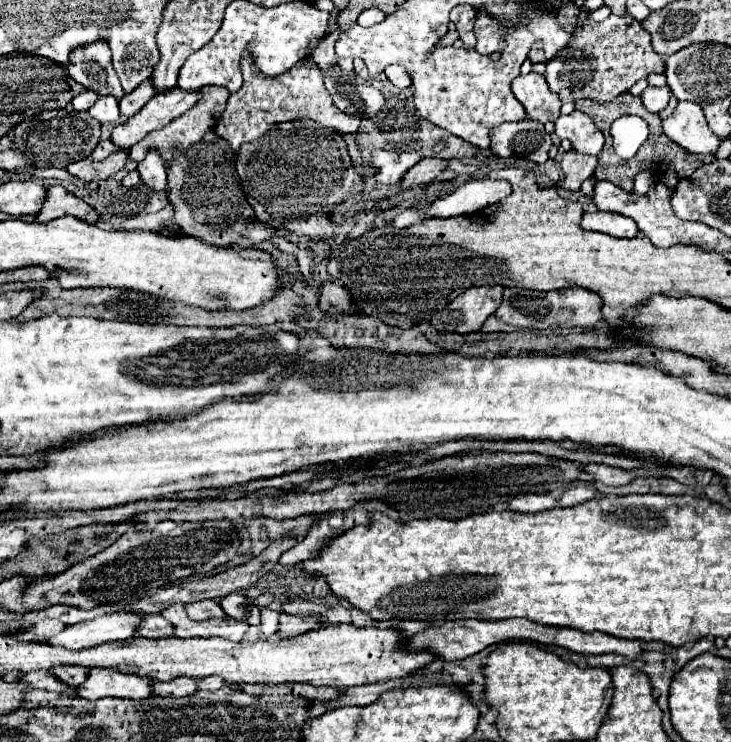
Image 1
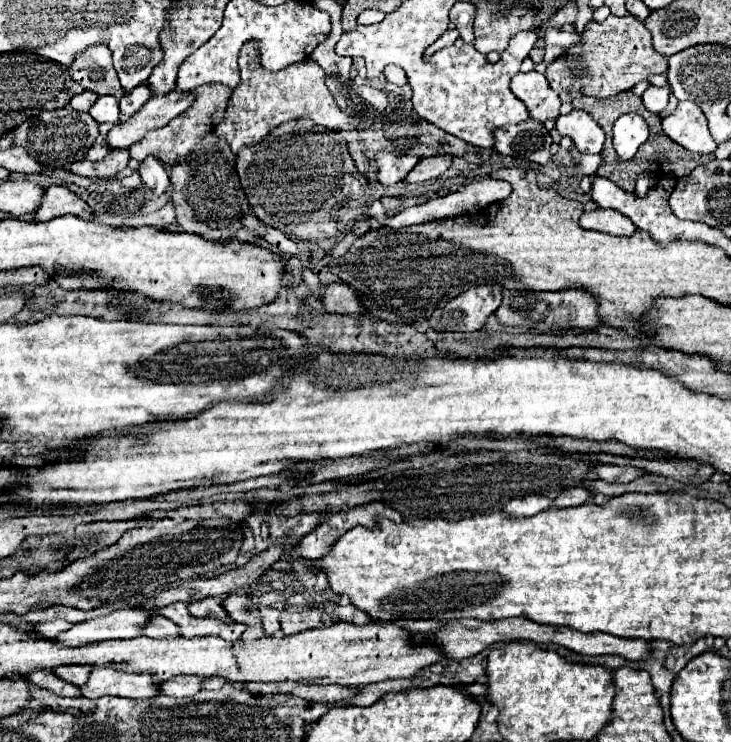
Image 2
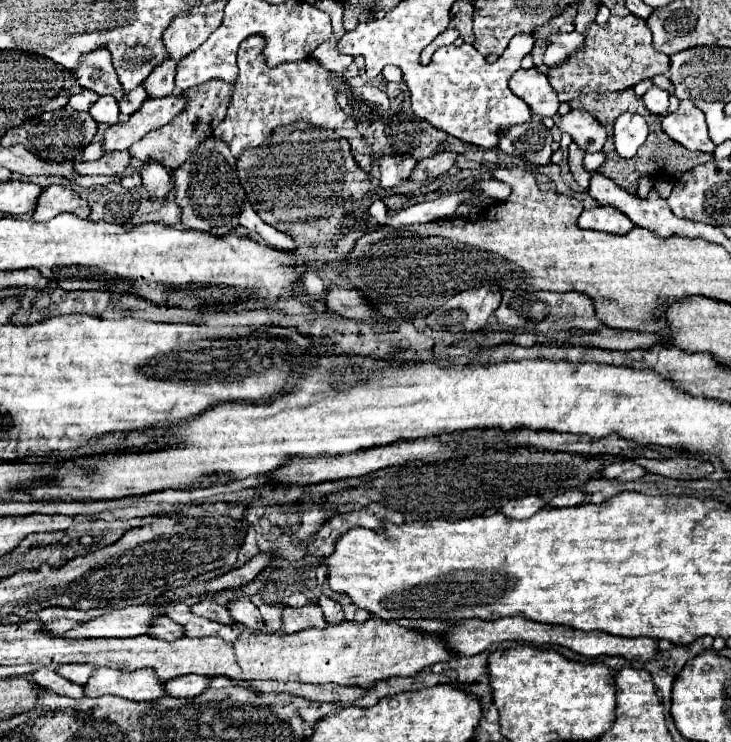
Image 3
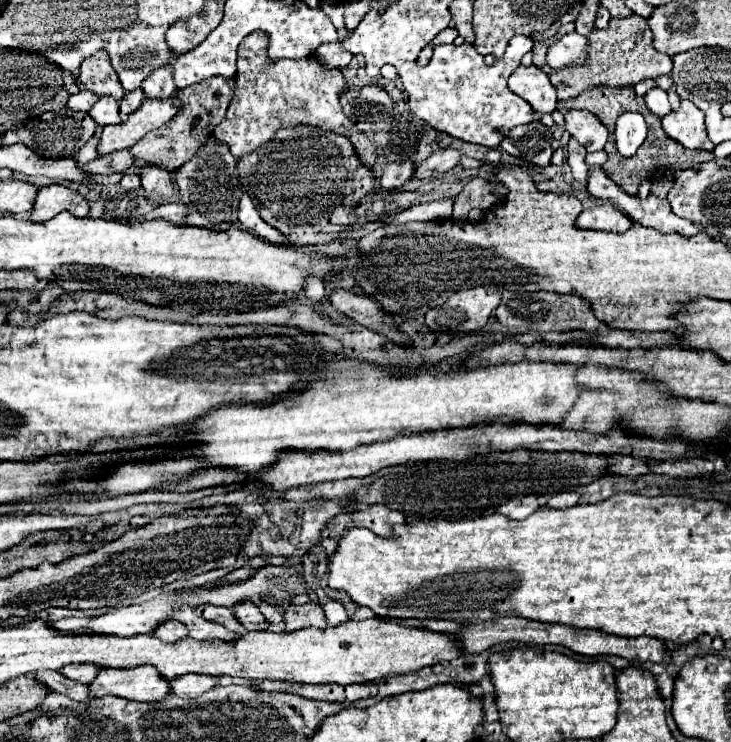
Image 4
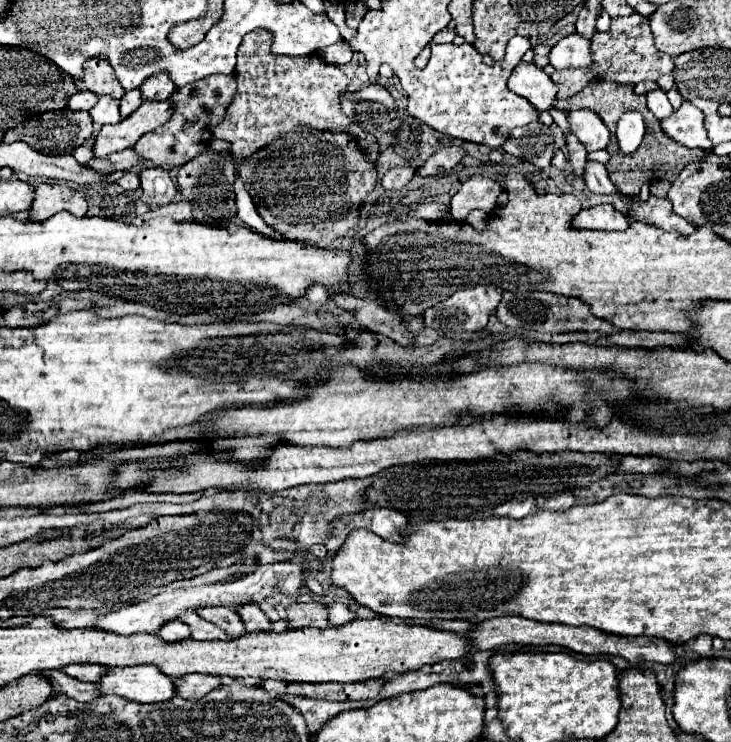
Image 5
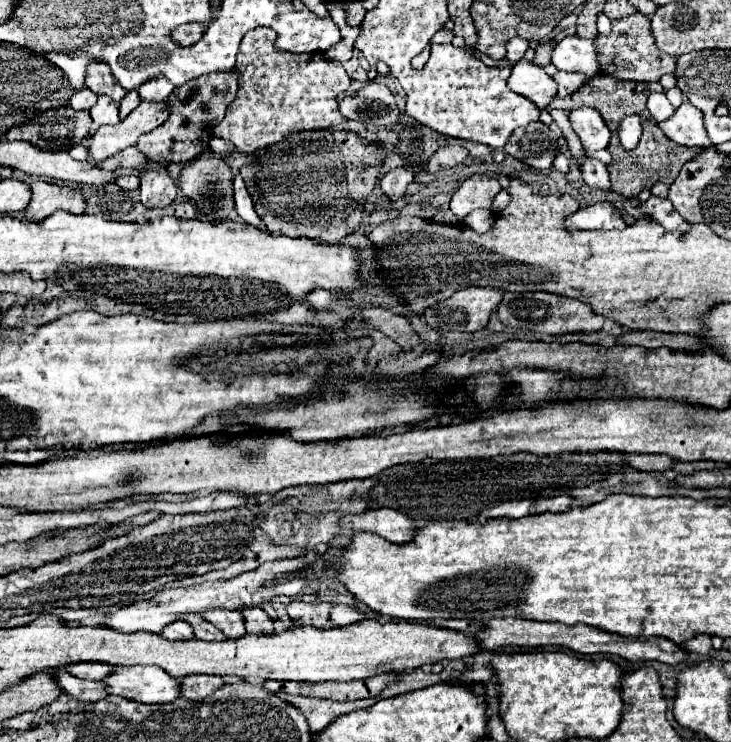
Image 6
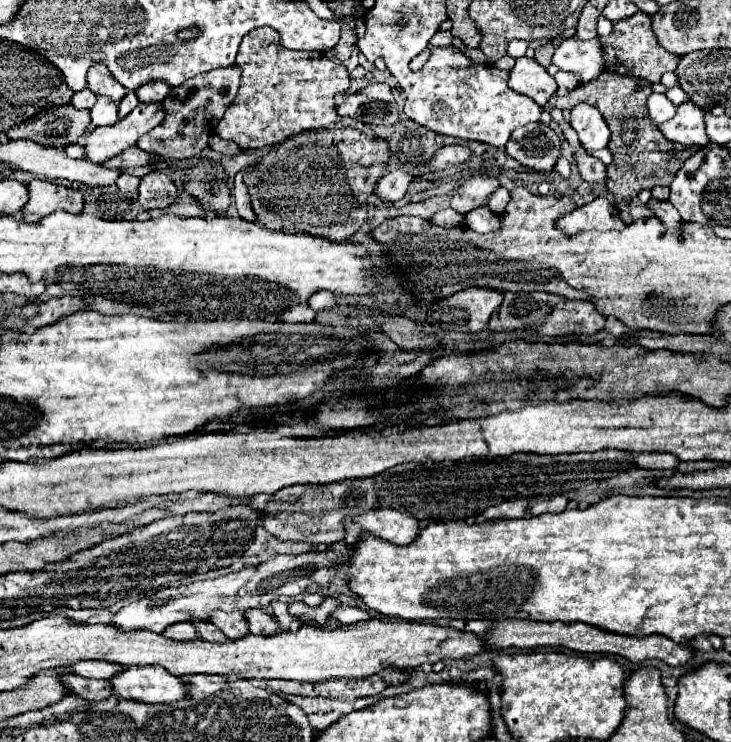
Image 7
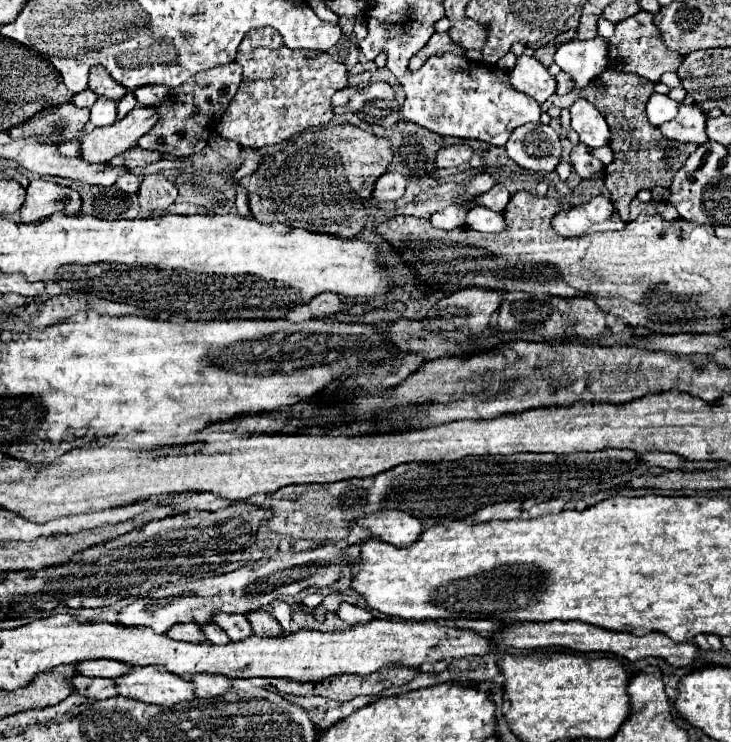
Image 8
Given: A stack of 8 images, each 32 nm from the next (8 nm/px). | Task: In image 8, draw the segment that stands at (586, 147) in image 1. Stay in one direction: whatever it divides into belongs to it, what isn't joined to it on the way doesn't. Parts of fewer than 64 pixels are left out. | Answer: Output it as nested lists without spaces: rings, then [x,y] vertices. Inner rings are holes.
[[[576,100],[570,108],[571,127],[578,132],[580,142],[588,148],[602,148],[610,140],[610,128],[604,116],[586,100]]]

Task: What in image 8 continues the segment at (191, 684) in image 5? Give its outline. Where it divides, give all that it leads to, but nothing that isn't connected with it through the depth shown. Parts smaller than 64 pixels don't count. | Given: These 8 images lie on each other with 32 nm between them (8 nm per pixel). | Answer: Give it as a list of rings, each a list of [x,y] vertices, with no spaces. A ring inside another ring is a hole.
[[[192,674],[184,676],[184,680],[190,680],[194,684],[194,696],[196,698],[214,698],[224,694],[230,688],[230,678],[220,674]]]

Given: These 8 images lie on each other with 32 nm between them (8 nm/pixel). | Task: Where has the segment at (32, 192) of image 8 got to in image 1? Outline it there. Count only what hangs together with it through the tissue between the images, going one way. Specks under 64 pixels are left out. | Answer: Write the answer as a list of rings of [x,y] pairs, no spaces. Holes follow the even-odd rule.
[[[52,186],[48,190],[46,202],[36,216],[38,222],[50,222],[60,216],[76,216],[88,224],[96,224],[100,218],[100,212],[96,212],[92,206],[88,206],[84,200],[78,200],[76,196],[68,194],[62,186]]]

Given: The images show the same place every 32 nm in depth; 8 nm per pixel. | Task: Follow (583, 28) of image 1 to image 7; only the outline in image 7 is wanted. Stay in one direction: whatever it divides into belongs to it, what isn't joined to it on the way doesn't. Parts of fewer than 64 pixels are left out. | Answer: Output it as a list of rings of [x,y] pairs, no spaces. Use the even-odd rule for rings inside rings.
[[[636,12],[634,16],[628,16],[626,20],[614,22],[614,30],[610,36],[600,36],[600,46],[604,52],[604,68],[608,72],[616,72],[620,76],[632,76],[646,82],[658,82],[662,74],[674,72],[678,66],[678,56],[664,52],[650,28],[648,14]],[[558,72],[554,76],[554,80],[558,82],[558,96],[566,96],[568,92],[572,92],[576,86],[580,86],[580,76],[570,74],[570,72]]]

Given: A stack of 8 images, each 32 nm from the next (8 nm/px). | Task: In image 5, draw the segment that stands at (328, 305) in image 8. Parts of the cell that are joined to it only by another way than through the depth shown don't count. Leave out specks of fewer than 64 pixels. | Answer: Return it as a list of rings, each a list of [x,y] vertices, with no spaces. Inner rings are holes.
[[[312,284],[312,286],[306,290],[306,298],[308,298],[310,302],[314,302],[314,304],[324,304],[324,302],[330,300],[330,294],[328,294],[328,290],[326,290],[324,286]]]

